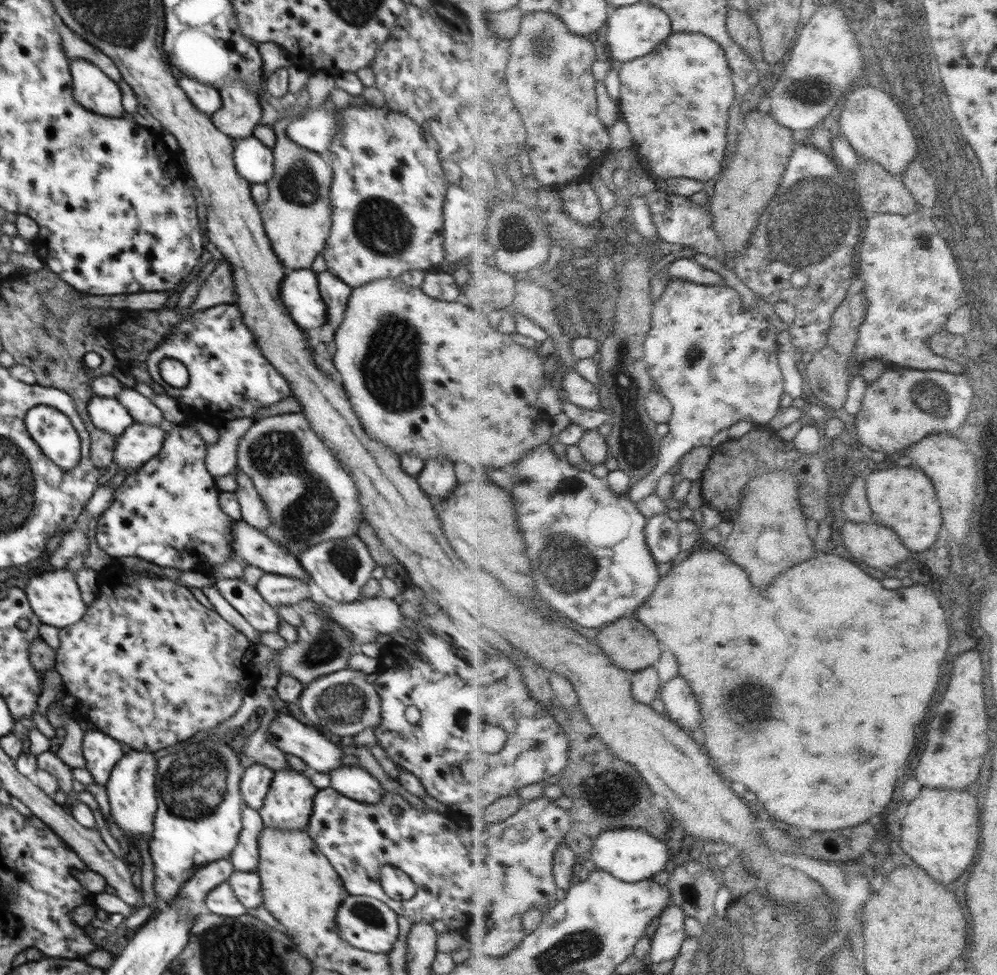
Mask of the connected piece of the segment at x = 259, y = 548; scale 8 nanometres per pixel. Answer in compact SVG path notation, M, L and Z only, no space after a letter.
M233 521L232 547L243 565L254 565L264 573L290 576L310 584L310 575L302 567L299 557L246 521Z

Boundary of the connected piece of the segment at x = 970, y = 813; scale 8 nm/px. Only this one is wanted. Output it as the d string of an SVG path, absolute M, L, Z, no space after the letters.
M922 788L910 806L910 814L904 822L902 846L930 876L936 876L942 884L954 882L974 860L978 850L978 804L970 792L964 790L936 790Z

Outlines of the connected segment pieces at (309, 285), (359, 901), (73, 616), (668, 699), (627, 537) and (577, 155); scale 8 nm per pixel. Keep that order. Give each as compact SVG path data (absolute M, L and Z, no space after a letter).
M312 269L286 271L279 287L279 296L300 330L322 327L328 306L320 297L317 274Z
M348 895L336 915L340 936L354 948L368 952L389 954L399 934L396 911L387 904L371 896Z
M67 567L33 576L28 581L25 592L28 602L41 624L50 624L50 626L61 629L78 622L84 616L86 608L81 602L76 571L72 572Z
M681 674L668 681L662 698L668 707L669 716L685 728L702 728L704 730L703 705L696 696L690 681Z
M542 444L512 468L518 481L514 496L522 521L532 563L536 567L538 591L552 608L588 628L607 626L636 612L655 595L660 579L660 566L647 538L646 518L630 495L620 495L604 478L580 470L553 453L552 444Z
M548 11L526 14L520 32L513 39L507 82L527 125L529 139L526 150L541 185L562 187L578 178L578 170L588 170L598 158L602 164L606 156L610 156L608 150L612 146L612 136L610 126L600 118L598 80L593 70L598 54L590 38L572 32L562 16Z

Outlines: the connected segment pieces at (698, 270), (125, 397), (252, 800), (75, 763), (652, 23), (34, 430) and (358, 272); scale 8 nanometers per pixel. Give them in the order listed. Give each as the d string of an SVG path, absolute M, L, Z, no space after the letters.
M680 258L669 265L666 270L671 282L683 278L684 281L693 281L702 285L726 285L725 278L718 272L702 266L693 258Z
M124 388L123 392L116 396L120 404L128 409L134 422L149 425L160 425L164 418L162 410L154 405L146 396L136 392L133 388Z
M260 764L244 770L240 790L245 807L258 812L263 808L274 774L270 768Z
M56 700L49 705L47 718L51 722L62 725L66 732L63 738L64 742L62 742L57 752L58 758L72 770L77 768L86 769L86 762L81 748L85 732L82 731L80 725L78 725L79 723L74 721L69 714L62 715L60 707L56 705Z
M646 2L614 7L607 24L609 27L607 42L611 59L621 65L651 55L660 43L667 42L671 38L674 31L672 20L670 14L662 7Z
M46 405L31 408L25 416L29 435L42 452L64 472L76 468L81 457L81 438L63 412Z
M368 104L364 105L364 107L358 107L358 105L348 105L341 109L340 124L342 124L342 127L332 137L332 146L328 147L327 152L323 154L333 170L332 185L330 185L330 193L328 193L328 196L330 196L330 208L332 208L332 227L330 227L330 236L327 238L327 243L322 253L326 259L326 265L328 265L327 272L354 289L379 279L400 277L404 272L410 270L425 272L432 266L441 264L445 261L444 236L442 236L444 228L443 204L449 187L448 184L453 181L456 173L447 165L443 165L438 159L436 139L415 120L410 119L408 115L392 111L386 106L377 107Z

